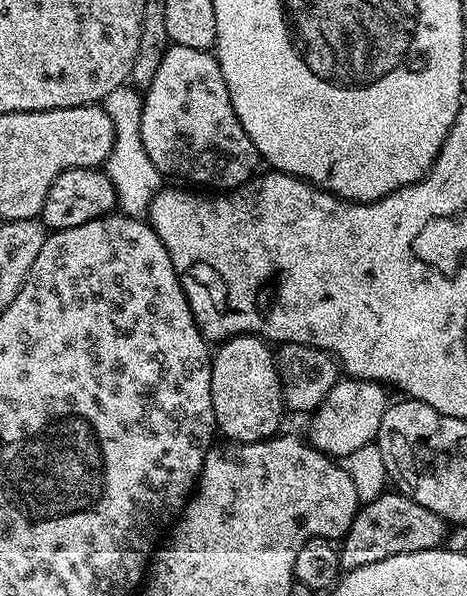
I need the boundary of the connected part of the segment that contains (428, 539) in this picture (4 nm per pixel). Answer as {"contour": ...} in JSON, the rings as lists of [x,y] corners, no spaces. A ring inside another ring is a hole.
{"contour":[[[385,491],[380,497],[357,508],[350,527],[338,545],[340,568],[347,571],[366,567],[366,563],[378,563],[378,559],[390,559],[390,555],[441,548],[445,544],[444,536],[448,529],[450,530],[449,522],[430,511],[430,507],[414,503],[414,499],[410,499],[405,493]]]}

